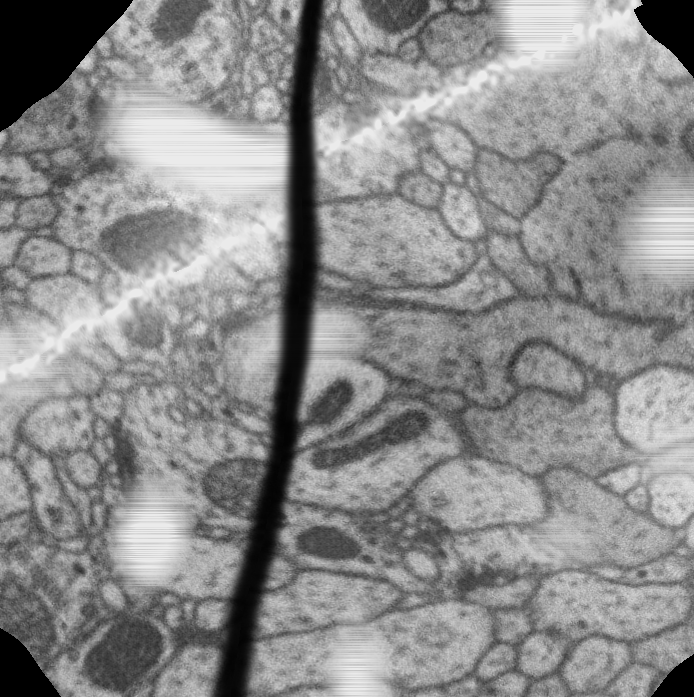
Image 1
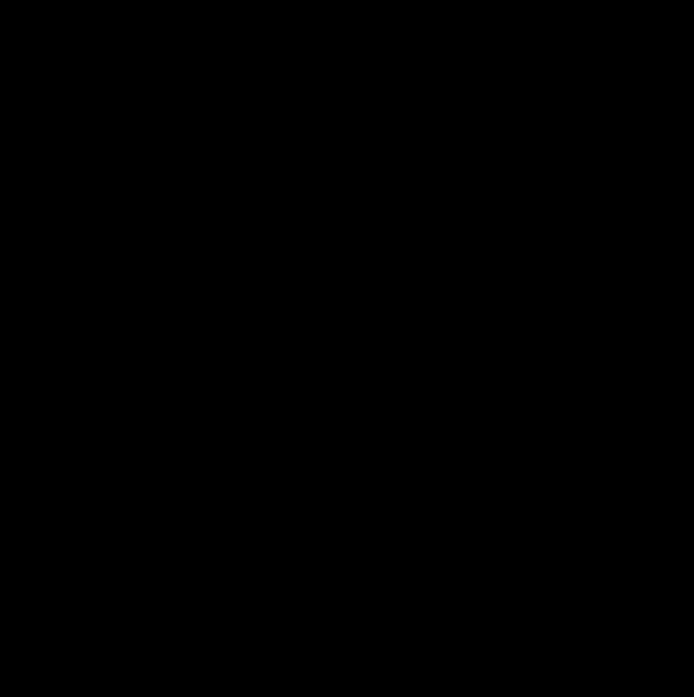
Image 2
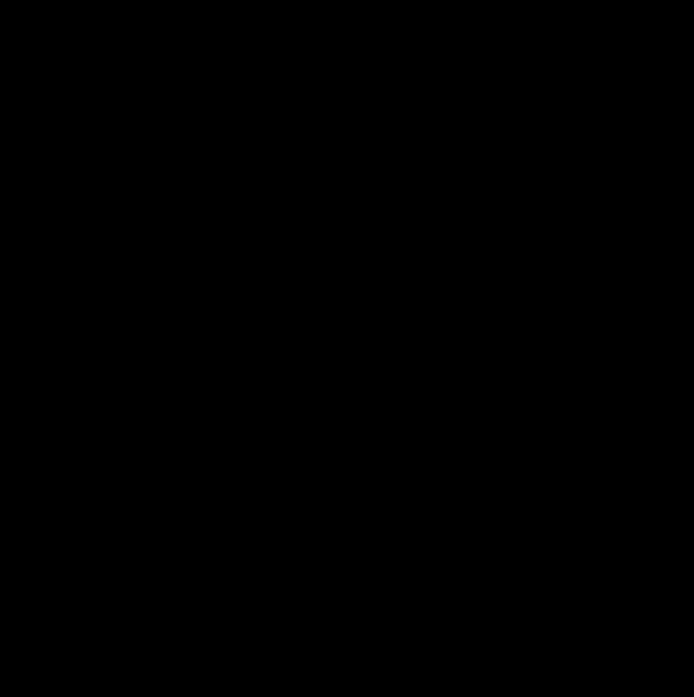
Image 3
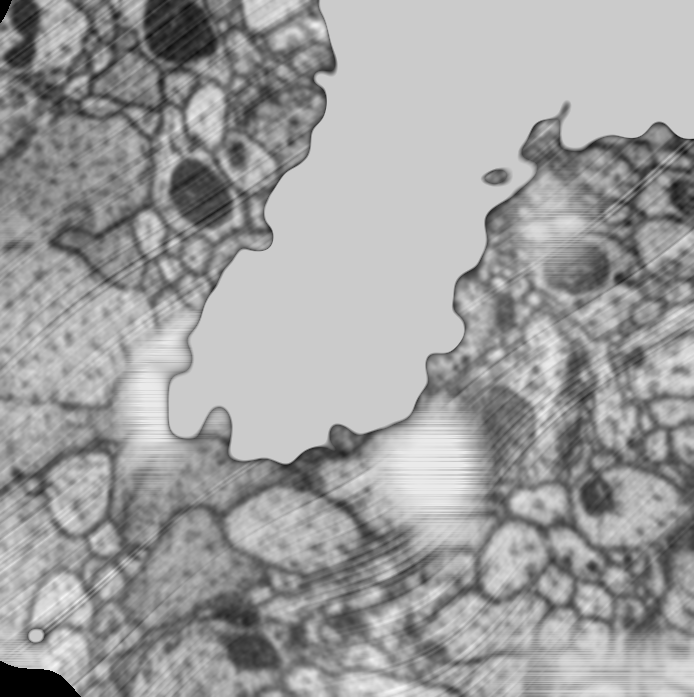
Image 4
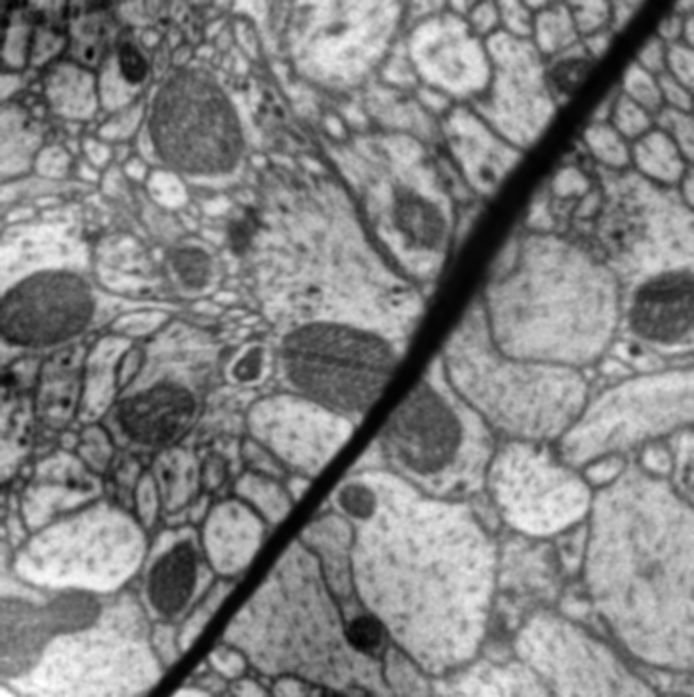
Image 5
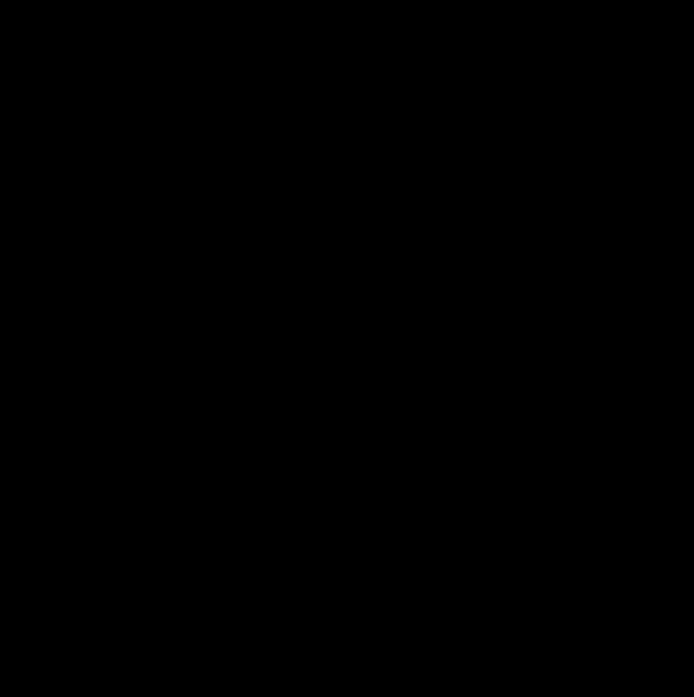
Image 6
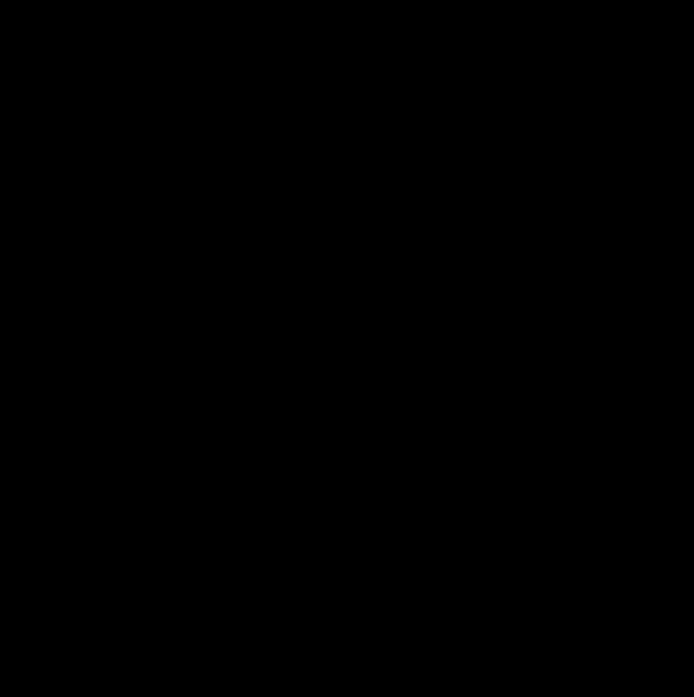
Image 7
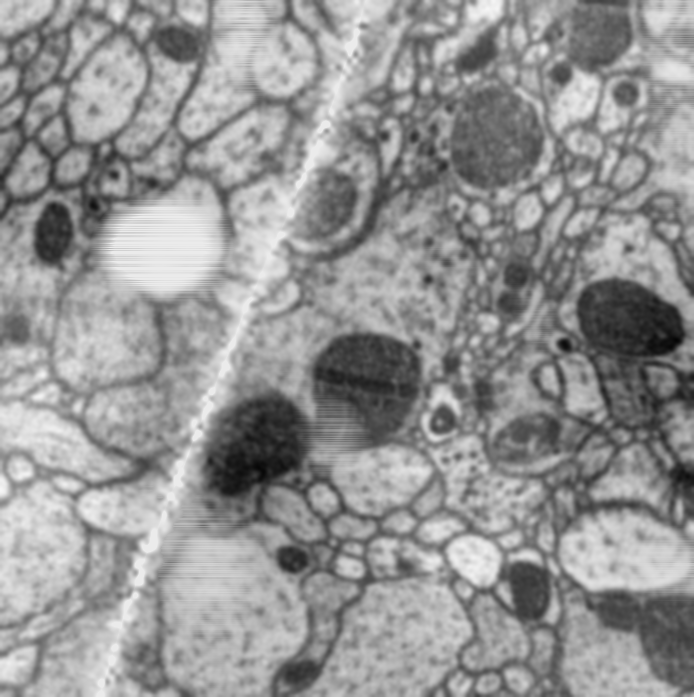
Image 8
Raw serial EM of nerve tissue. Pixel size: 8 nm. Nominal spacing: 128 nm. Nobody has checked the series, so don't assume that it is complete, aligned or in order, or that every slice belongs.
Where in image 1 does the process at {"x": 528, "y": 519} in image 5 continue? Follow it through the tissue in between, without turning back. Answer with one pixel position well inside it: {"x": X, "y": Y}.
{"x": 657, "y": 411}

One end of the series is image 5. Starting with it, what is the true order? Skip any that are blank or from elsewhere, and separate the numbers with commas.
5, 8, 4, 1

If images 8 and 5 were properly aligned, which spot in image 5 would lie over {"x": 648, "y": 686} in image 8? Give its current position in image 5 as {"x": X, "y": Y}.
{"x": 41, "y": 686}

